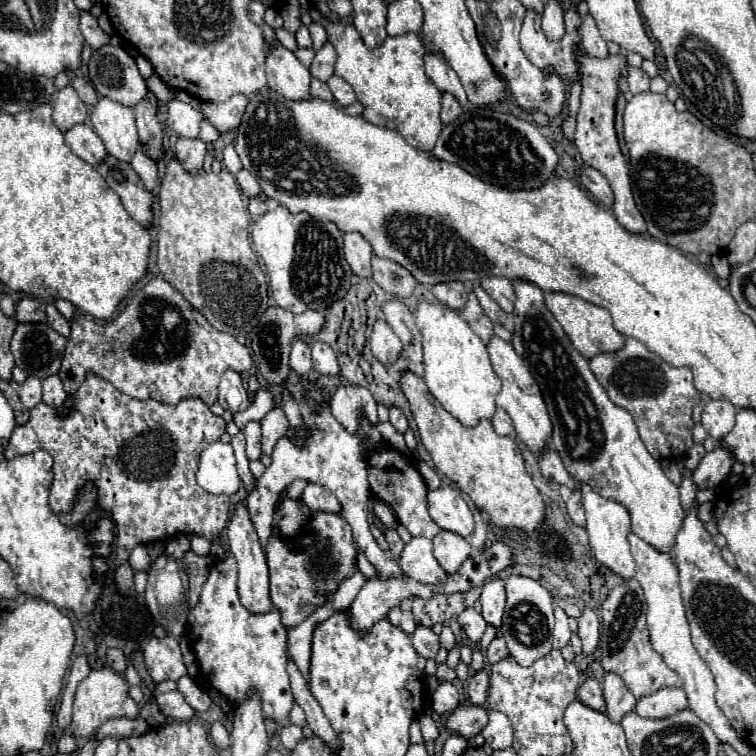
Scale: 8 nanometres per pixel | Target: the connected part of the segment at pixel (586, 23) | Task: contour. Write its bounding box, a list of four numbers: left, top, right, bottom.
[579,14,609,58]

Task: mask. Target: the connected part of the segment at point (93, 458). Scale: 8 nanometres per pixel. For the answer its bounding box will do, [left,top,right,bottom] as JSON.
[3,376,229,568]

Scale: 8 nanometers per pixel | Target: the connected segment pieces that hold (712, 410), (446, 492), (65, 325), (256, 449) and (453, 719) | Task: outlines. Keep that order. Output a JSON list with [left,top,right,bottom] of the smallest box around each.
[[701,400,737,442],[427,486,475,536],[47,302,71,338],[241,422,261,460],[445,706,487,738]]

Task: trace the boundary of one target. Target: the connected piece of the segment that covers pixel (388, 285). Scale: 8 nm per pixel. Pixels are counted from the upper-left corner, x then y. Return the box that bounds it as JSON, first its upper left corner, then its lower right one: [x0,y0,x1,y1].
[373,256,417,298]

